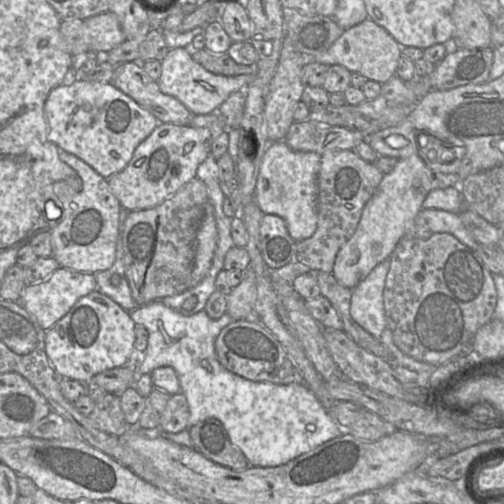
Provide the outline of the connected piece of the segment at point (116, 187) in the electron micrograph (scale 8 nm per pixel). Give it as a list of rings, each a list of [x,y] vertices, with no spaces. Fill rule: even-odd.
[[[222,119],[203,128],[159,123],[136,147],[127,166],[107,179],[110,191],[128,211],[157,206],[196,177],[198,166],[211,154],[212,143],[223,131],[228,132],[228,127]]]

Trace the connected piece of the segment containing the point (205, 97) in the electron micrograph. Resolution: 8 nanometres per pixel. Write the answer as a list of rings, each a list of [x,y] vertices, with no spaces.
[[[171,48],[161,60],[161,75],[158,85],[167,95],[177,98],[194,115],[206,115],[218,111],[228,96],[236,91],[245,91],[253,81],[254,75],[239,76],[217,75],[207,71],[193,60],[190,48]]]

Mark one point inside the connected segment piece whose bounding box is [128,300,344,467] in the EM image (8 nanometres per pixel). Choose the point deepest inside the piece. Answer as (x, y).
(272, 424)

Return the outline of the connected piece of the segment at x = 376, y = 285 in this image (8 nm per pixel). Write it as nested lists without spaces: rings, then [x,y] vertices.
[[[388,257],[377,264],[368,276],[351,290],[350,315],[352,319],[376,339],[379,339],[383,330],[387,328],[383,292],[389,268],[390,259]]]

